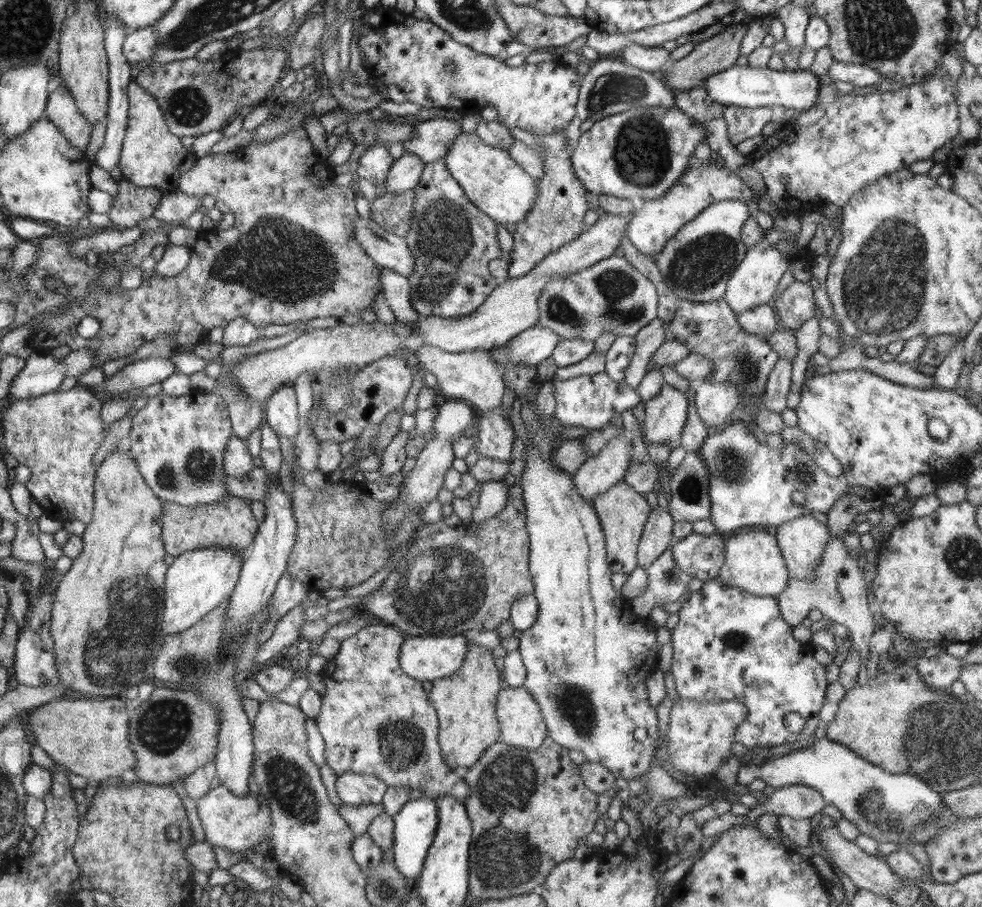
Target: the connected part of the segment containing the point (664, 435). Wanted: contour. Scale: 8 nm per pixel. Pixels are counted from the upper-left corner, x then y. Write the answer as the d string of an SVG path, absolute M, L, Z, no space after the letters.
M665 384L654 399L645 403L646 418L640 426L644 440L648 444L666 444L670 451L679 448L688 408L687 396Z

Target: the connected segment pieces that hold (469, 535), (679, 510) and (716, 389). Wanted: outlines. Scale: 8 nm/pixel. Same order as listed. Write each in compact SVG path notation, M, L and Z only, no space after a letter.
M520 482L508 487L505 508L497 516L474 528L472 524L450 527L444 521L424 524L408 545L396 568L378 590L367 594L363 612L378 616L406 636L452 636L466 630L494 630L509 620L510 608L520 595L534 592L530 575L530 541L526 530L526 508Z
M688 452L686 458L682 460L679 467L674 470L668 488L671 498L669 502L670 516L675 522L686 520L687 522L697 522L698 520L711 518L711 498L708 491L708 472L706 463L700 459L699 452Z
M696 380L691 388L698 417L710 431L732 424L730 416L742 400L731 383Z

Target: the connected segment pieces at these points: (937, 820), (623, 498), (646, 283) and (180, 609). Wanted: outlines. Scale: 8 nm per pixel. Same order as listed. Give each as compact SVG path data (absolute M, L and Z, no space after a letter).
M828 737L782 757L764 759L762 764L746 762L738 770L736 782L749 785L757 778L764 779L774 788L791 784L810 786L822 794L826 804L836 806L846 820L854 822L860 833L873 838L878 844L892 842L895 849L904 851L908 849L908 839L924 847L944 828L964 817L952 813L944 803L942 793L930 788L917 776L886 772Z
M620 481L610 490L602 492L600 496L594 496L592 502L593 510L603 526L606 543L606 561L610 565L610 570L618 574L630 574L636 567L636 554L638 554L638 542L642 538L642 530L651 514L651 508L647 504L644 496L634 492L628 484Z
M612 255L580 272L568 272L547 281L542 288L542 294L538 296L538 311L540 320L537 326L550 329L560 339L582 338L594 343L604 332L612 332L617 337L635 337L646 324L658 319L658 291L654 283L638 272L624 257Z
M202 548L183 552L169 565L165 576L165 593L161 630L164 634L184 632L193 627L208 612L213 611L222 601L230 597L239 579L244 555L230 552L230 548Z

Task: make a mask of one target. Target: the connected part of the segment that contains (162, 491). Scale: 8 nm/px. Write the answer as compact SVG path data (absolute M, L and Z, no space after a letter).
M199 389L189 391L185 396L168 396L160 392L149 397L146 406L136 412L130 428L129 454L136 460L138 470L152 492L167 501L186 507L200 507L206 504L217 504L230 491L226 487L226 471L222 466L226 446L233 436L229 413L225 402L214 393L204 393Z

